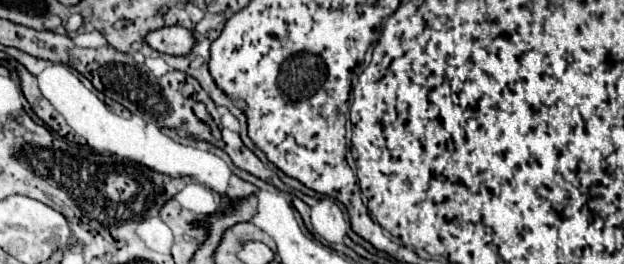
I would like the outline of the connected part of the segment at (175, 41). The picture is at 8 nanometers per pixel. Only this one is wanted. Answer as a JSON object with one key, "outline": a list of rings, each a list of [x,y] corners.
{"outline":[[[164,26],[164,28],[152,30],[146,34],[144,40],[154,50],[158,50],[162,54],[172,54],[172,56],[188,54],[188,50],[192,50],[192,46],[194,46],[192,32],[188,32],[182,26]]]}

